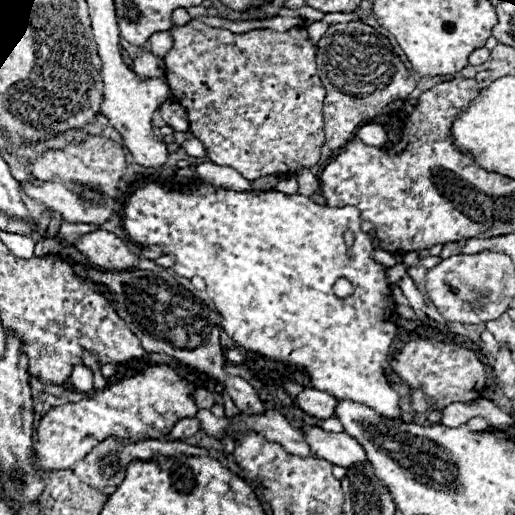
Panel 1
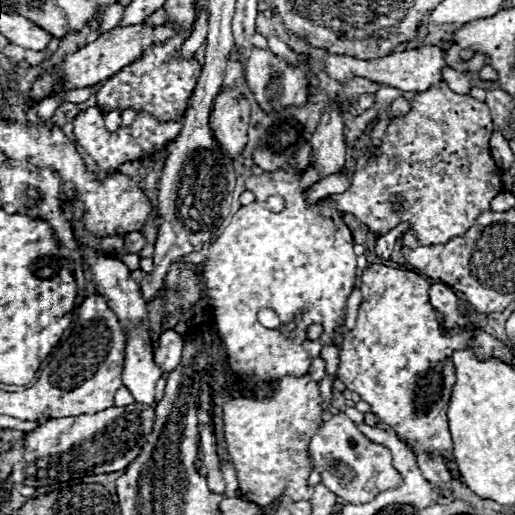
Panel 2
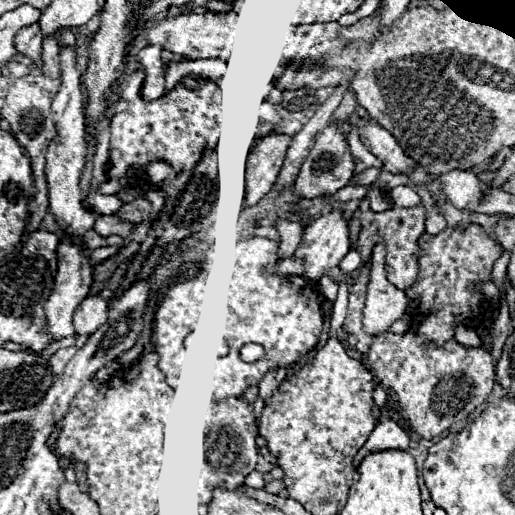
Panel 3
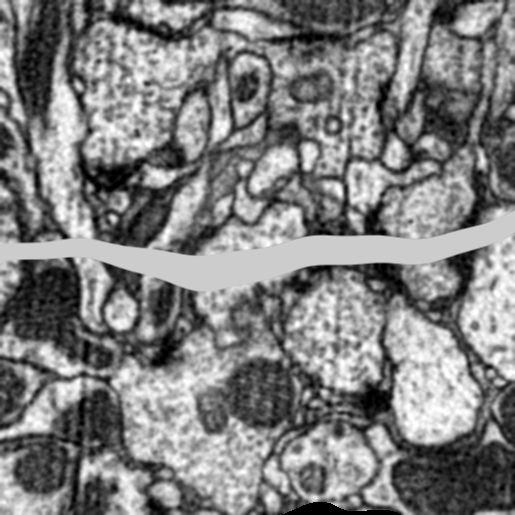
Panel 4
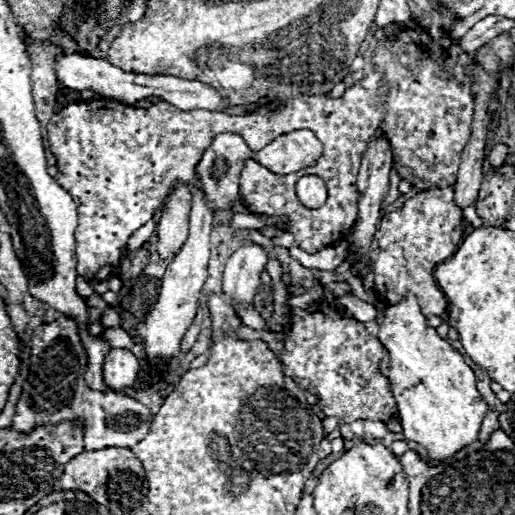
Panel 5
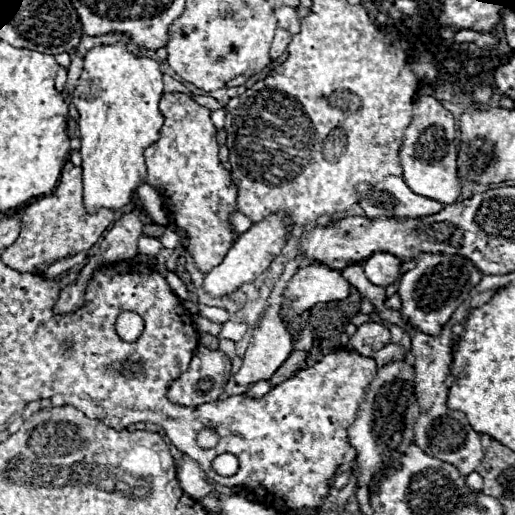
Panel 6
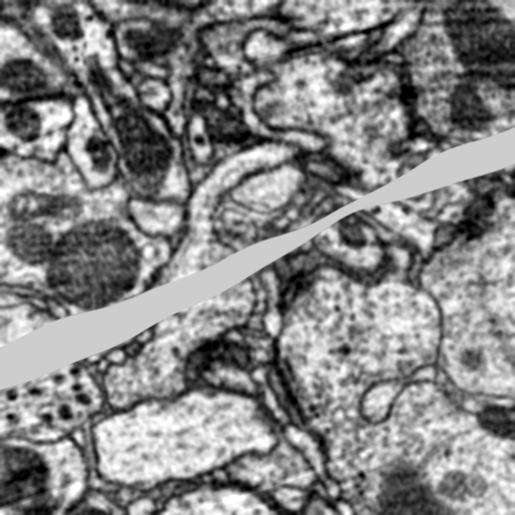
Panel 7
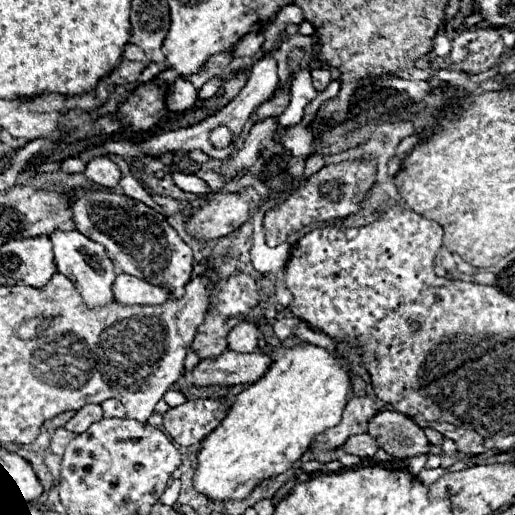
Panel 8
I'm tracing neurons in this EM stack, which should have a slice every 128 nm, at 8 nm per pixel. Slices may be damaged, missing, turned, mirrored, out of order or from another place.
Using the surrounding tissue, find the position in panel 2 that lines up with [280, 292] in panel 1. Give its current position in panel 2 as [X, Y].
[261, 279]

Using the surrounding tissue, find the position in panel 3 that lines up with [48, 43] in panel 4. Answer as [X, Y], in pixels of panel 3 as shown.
[118, 54]

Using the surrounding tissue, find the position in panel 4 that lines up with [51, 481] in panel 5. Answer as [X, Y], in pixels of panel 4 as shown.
[32, 408]

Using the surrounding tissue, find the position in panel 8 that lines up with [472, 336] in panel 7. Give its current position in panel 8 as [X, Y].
[469, 217]

